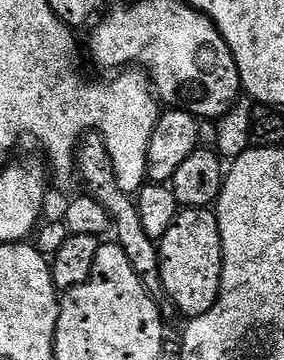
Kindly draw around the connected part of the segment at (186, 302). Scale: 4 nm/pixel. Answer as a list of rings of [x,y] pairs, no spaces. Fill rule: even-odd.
[[[204,210],[197,216],[198,218],[188,218],[184,222],[184,216],[178,215],[174,223],[169,226],[164,238],[162,239],[162,258],[168,264],[163,267],[162,277],[164,283],[164,293],[167,301],[172,301],[177,306],[179,312],[185,319],[200,317],[212,308],[219,294],[219,282],[221,278],[222,256],[219,226],[213,211]]]

